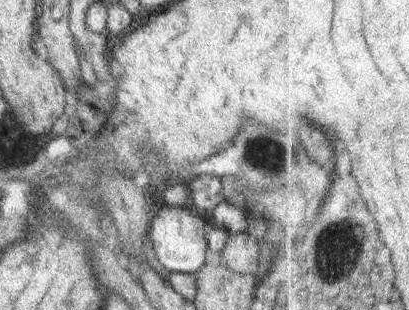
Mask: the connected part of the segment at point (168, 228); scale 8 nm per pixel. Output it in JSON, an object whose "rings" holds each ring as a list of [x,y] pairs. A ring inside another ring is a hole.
{"rings":[[[155,204],[155,215],[150,221],[149,237],[153,241],[153,251],[157,261],[169,272],[197,273],[205,264],[208,243],[206,231],[208,219],[203,219],[191,210],[182,207]]]}

